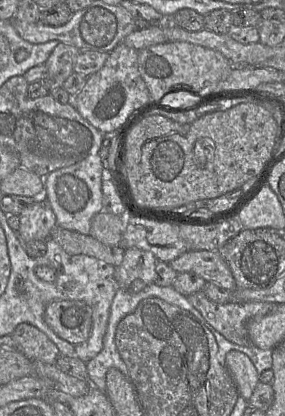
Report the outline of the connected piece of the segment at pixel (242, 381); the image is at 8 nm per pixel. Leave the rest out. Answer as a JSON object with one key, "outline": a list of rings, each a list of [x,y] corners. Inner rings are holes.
{"outline":[[[230,351],[226,355],[225,366],[231,374],[238,393],[249,400],[259,383],[259,374],[250,358],[239,351]]]}

